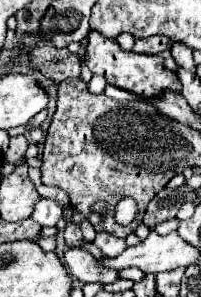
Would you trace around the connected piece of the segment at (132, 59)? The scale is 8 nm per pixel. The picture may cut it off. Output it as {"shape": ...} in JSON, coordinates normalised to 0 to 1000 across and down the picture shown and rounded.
{"shape":[[[453,101],[443,128],[433,128],[433,162],[423,162],[423,189],[413,189],[413,215],[443,222],[443,236],[463,249],[502,249],[532,263],[542,283],[592,290],[612,303],[672,310],[692,323],[781,323],[811,303],[861,303],[861,310],[900,310],[900,276],[881,269],[881,249],[831,236],[811,222],[811,189],[721,189],[721,182],[682,182],[682,175],[622,175],[602,168],[602,155],[532,128],[502,121],[502,108]]]}

